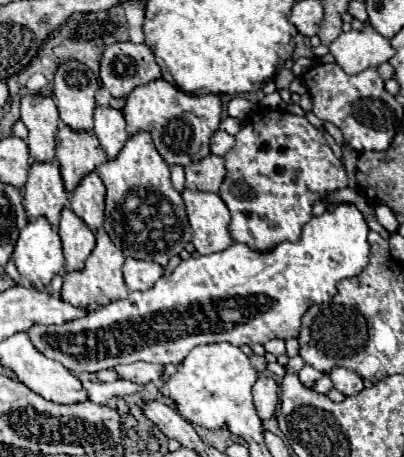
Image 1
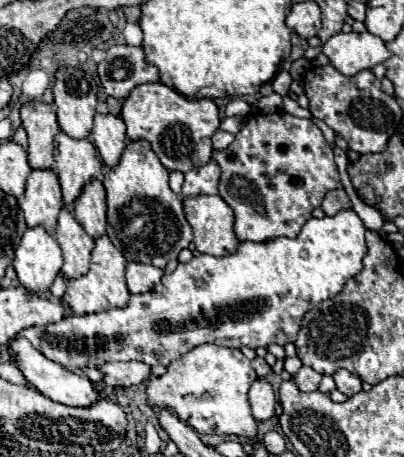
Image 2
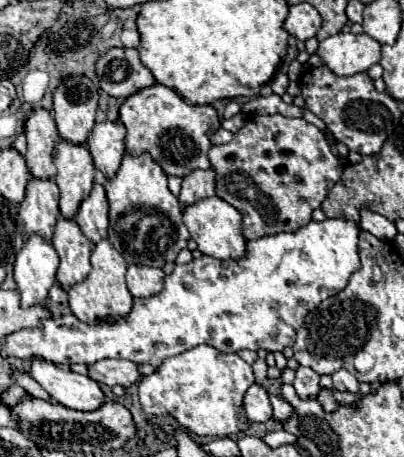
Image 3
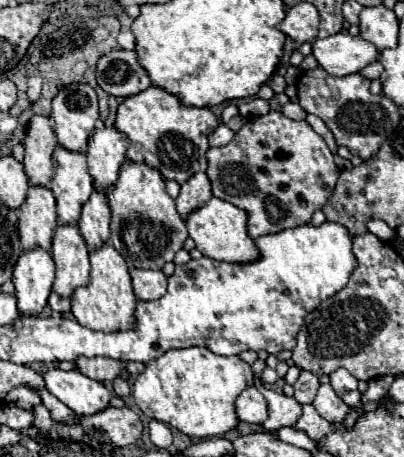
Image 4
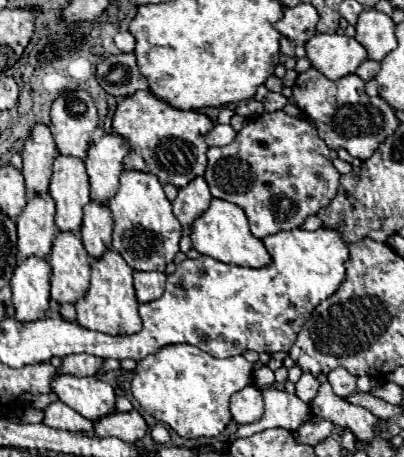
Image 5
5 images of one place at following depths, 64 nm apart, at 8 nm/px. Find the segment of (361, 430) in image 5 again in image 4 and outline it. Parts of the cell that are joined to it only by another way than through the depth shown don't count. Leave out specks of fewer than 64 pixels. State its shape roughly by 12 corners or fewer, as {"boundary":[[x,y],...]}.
{"boundary":[[322,384],[312,404],[324,418],[344,422],[350,408],[330,384]]}

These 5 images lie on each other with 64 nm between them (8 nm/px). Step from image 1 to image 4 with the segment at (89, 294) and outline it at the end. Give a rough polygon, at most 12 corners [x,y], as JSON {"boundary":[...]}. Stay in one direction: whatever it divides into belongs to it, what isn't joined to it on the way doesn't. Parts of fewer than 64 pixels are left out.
{"boundary":[[110,244],[90,252],[90,282],[72,292],[86,328],[132,328],[136,296]]}

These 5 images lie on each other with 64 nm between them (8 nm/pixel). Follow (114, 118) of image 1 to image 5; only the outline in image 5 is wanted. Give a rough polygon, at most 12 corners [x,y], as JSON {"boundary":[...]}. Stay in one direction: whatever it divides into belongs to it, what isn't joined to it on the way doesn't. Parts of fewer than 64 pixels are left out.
{"boundary":[[102,134],[88,148],[90,196],[118,192],[128,140]]}

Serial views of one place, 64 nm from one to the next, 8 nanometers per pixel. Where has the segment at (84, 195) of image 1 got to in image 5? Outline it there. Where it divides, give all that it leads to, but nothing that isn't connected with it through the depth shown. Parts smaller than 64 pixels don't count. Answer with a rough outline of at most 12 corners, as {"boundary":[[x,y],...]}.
{"boundary":[[106,204],[84,206],[80,236],[90,256],[112,242],[112,212]]}

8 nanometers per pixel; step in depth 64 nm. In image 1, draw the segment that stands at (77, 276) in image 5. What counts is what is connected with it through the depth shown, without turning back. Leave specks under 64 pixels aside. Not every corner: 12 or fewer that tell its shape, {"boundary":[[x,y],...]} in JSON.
{"boundary":[[72,208],[62,210],[58,232],[66,270],[84,268],[94,232]]}

